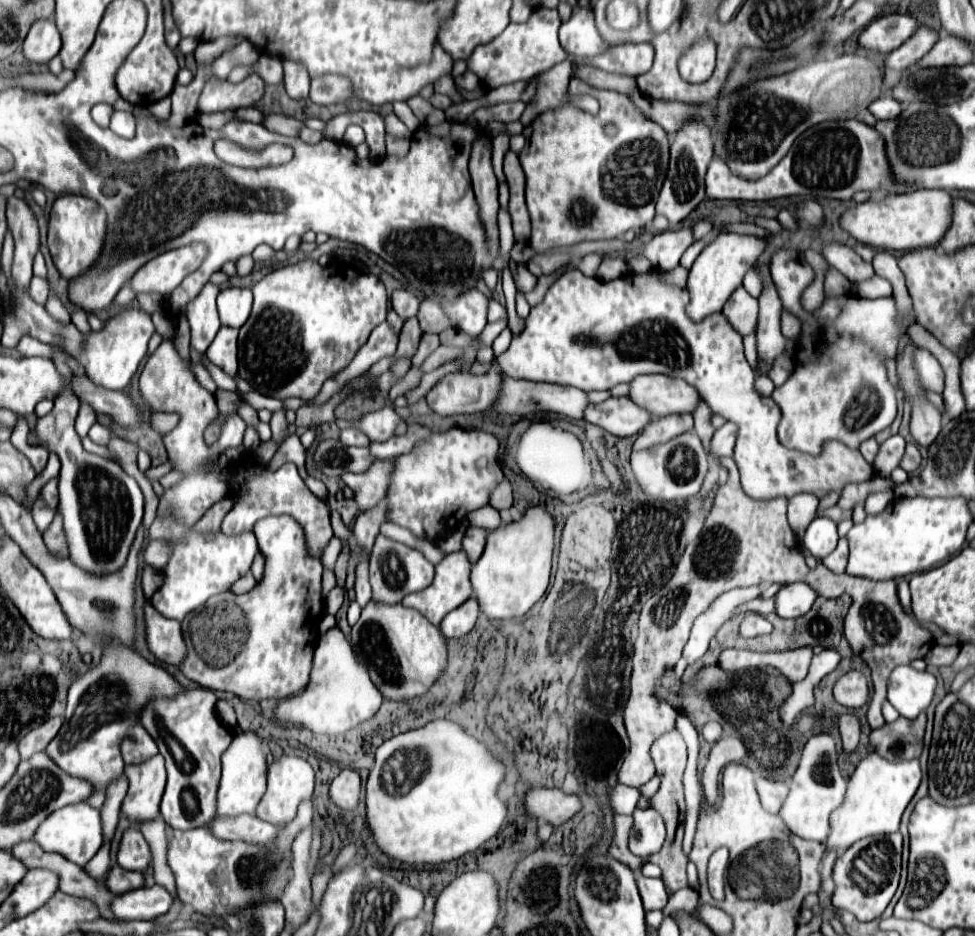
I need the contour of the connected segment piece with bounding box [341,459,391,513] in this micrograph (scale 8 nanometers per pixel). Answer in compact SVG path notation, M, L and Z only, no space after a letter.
M391 459L375 463L375 467L369 467L367 473L343 473L341 479L353 489L355 503L359 507L359 513L365 513L373 509L387 491L387 471L391 471Z

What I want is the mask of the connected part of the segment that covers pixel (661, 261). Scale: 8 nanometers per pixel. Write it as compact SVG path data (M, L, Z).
M691 229L663 231L655 235L647 245L643 245L643 255L651 261L653 269L671 271L679 265L681 255L693 243Z

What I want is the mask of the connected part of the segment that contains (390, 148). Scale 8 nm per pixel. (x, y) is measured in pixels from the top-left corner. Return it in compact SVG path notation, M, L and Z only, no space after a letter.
M387 135L385 143L387 143L387 153L389 155L405 155L409 151L409 137Z

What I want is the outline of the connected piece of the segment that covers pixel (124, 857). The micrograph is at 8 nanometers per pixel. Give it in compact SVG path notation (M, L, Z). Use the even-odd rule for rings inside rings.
M127 829L123 833L117 851L117 863L127 871L145 871L151 865L151 851L141 831Z

